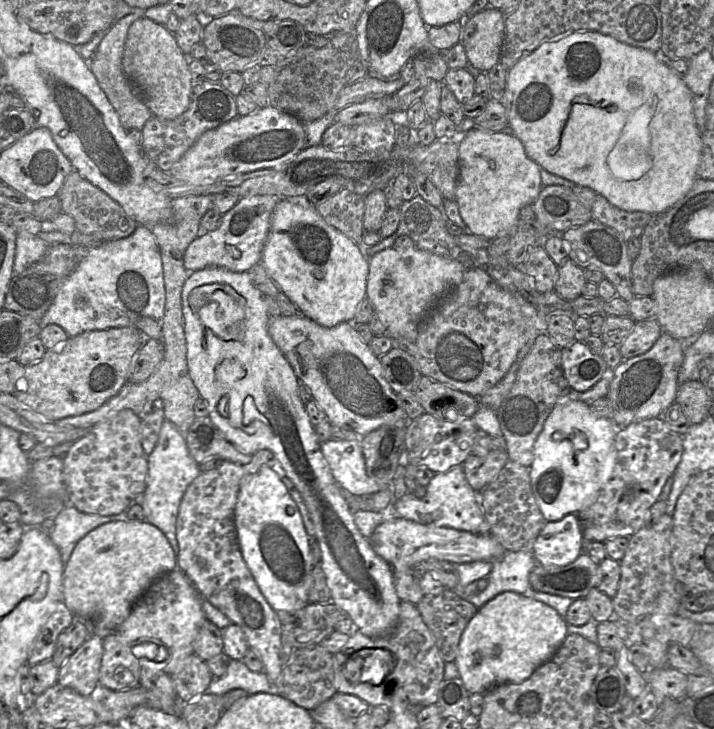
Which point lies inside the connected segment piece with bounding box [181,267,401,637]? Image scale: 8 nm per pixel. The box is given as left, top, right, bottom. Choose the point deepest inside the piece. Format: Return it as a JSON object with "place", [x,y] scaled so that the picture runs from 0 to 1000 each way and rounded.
{"place":[321,483]}

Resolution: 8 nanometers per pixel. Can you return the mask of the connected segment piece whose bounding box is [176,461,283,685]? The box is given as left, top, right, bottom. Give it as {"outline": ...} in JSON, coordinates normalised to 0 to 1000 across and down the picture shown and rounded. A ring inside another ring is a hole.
{"outline":[[[311,632],[301,643],[280,647],[263,667],[246,715],[248,779],[266,794],[284,822],[339,863],[349,889],[366,901],[370,922],[382,940],[396,916],[392,907],[394,853],[339,764],[328,713],[336,664],[347,649],[347,641]]]}

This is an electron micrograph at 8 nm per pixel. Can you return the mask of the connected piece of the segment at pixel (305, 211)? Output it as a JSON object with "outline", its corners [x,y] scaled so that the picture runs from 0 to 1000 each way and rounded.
{"outline":[[[402,272],[391,273],[381,294],[378,317],[368,340],[364,362],[370,366],[378,381],[388,390],[392,399],[396,401],[413,417],[420,431],[434,436],[436,439],[454,449],[468,449],[479,442],[496,443],[499,424],[504,414],[513,409],[513,390],[517,374],[517,354],[510,351],[501,335],[494,332],[490,326],[483,324],[468,311],[458,307],[437,281],[422,283],[419,280],[408,277]]]}

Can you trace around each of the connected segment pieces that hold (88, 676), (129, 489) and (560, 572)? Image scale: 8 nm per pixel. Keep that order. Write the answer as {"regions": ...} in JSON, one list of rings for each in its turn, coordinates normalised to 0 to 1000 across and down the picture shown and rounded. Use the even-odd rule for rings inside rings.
{"regions":[[[[126,870],[112,888],[83,915],[80,937],[126,955],[139,938],[144,875]]],[[[182,561],[132,582],[120,597],[101,608],[87,631],[97,691],[116,704],[164,706],[202,676],[207,632],[197,609],[195,572]]],[[[814,759],[805,770],[791,776],[762,776],[751,772],[741,789],[741,798],[751,811],[807,823],[819,820],[829,807],[836,807],[839,785],[839,772],[831,768],[824,759]]]]}

